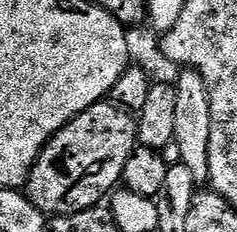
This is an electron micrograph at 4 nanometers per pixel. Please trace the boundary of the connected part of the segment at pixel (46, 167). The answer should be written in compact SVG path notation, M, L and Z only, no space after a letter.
M110 100L89 106L50 137L30 170L26 197L47 216L76 214L105 203L113 186L122 182L124 168L140 145L138 128L135 115Z

